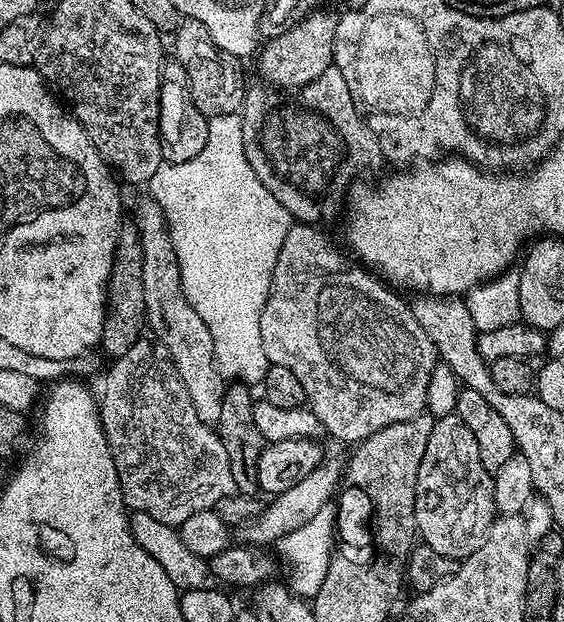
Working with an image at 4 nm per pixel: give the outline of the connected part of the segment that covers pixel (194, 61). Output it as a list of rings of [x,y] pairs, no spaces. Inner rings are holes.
[[[182,18],[176,31],[172,32],[173,55],[172,58],[187,73],[191,101],[195,101],[195,109],[206,117],[214,115],[236,115],[240,112],[247,90],[247,82],[241,76],[241,67],[238,56],[221,51],[211,41],[211,33],[207,33],[207,25],[203,21]]]

